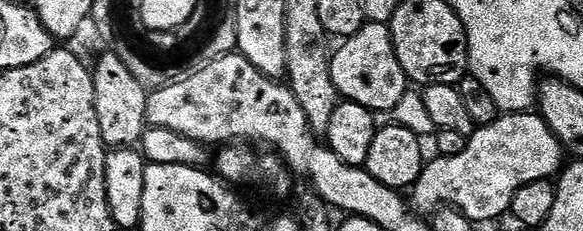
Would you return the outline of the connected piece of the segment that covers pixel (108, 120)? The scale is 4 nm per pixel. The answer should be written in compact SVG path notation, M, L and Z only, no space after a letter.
M117 53L99 55L97 63L92 63L91 73L95 84L95 113L99 115L99 132L103 132L106 147L136 147L147 129L145 117L149 94L135 77L131 76L130 69L123 64Z

